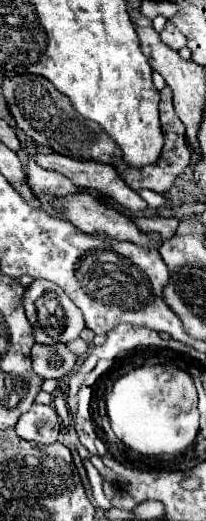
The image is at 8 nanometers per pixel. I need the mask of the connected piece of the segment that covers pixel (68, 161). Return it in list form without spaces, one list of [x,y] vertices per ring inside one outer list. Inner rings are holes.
[[[36,154],[36,162],[42,168],[62,172],[68,176],[74,184],[78,184],[82,190],[98,190],[100,194],[106,194],[116,204],[130,212],[142,212],[148,208],[148,204],[140,198],[138,192],[128,188],[126,182],[118,176],[118,172],[110,164],[100,162],[80,162],[62,154]]]

